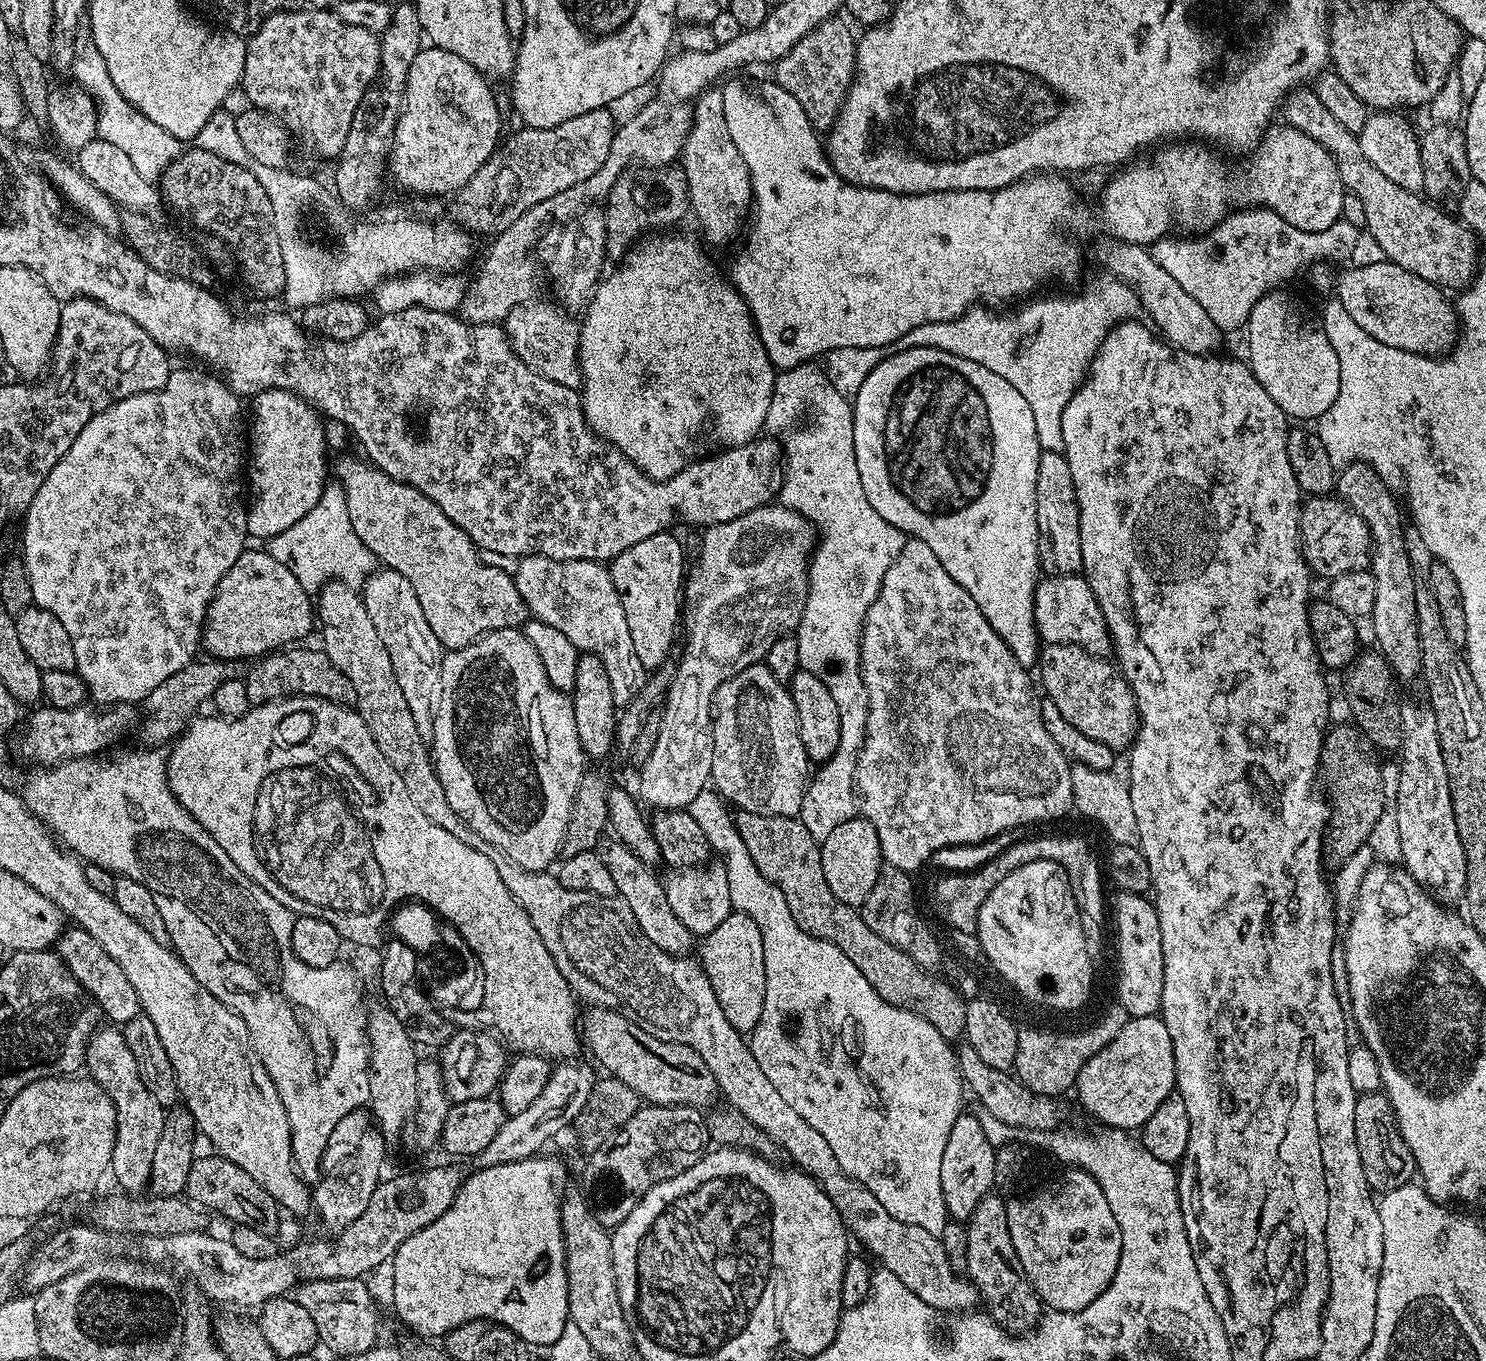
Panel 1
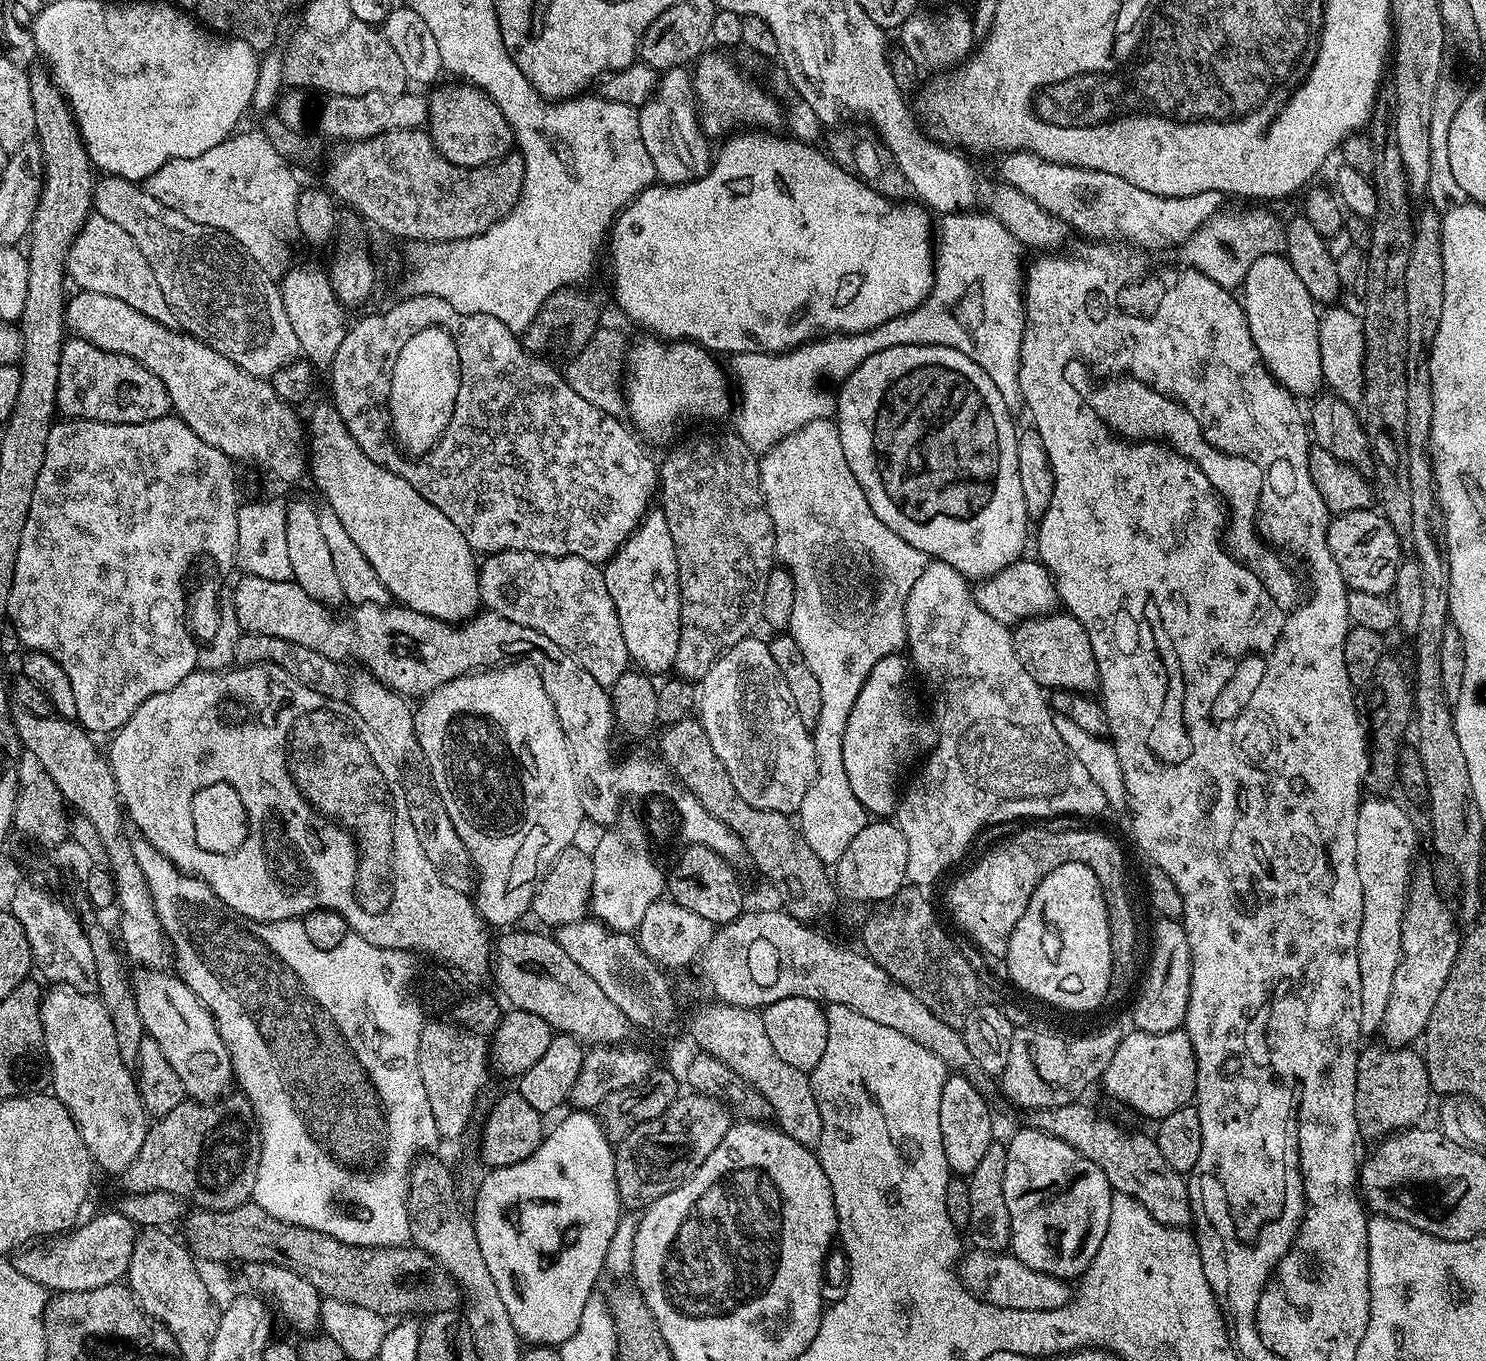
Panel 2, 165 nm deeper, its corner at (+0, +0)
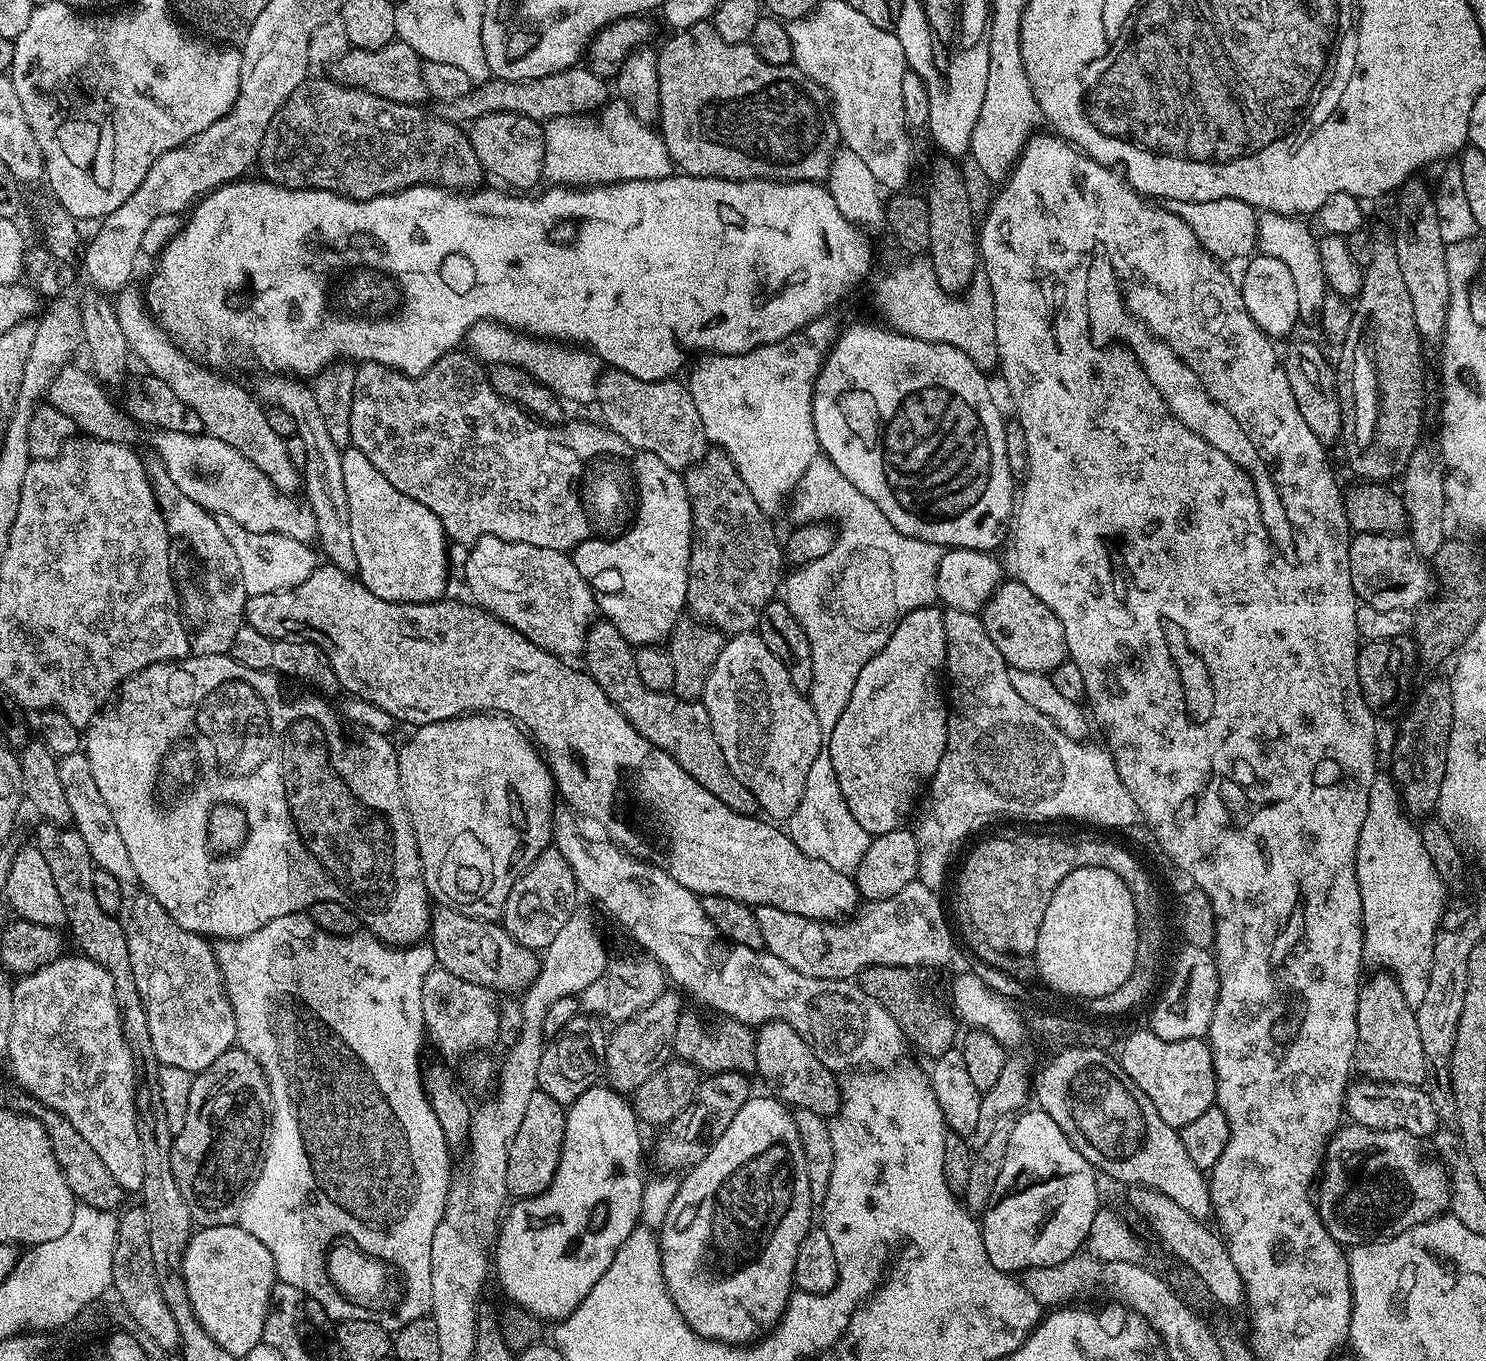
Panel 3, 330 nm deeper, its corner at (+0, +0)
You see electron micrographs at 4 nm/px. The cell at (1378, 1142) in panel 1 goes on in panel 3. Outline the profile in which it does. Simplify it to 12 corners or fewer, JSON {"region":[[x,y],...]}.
{"region":[[1373,971],[1358,994],[1354,1068],[1423,1085],[1430,1065],[1396,976]]}

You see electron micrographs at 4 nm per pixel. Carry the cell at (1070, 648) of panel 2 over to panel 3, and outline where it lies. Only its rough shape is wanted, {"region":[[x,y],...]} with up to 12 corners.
{"region":[[1018,579],[984,603],[1009,669],[1069,659],[1062,622]]}

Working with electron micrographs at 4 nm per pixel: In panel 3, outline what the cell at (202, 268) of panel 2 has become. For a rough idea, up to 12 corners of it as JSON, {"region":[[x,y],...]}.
{"region":[[288,374],[255,395],[287,410],[306,445],[303,499],[323,559],[355,573],[341,449],[318,398]]}

